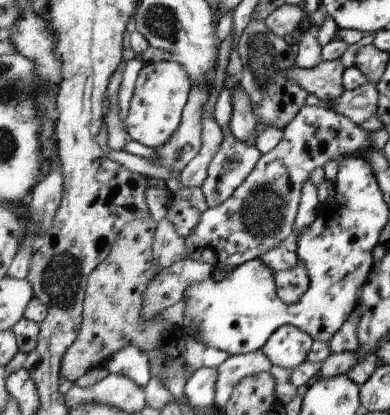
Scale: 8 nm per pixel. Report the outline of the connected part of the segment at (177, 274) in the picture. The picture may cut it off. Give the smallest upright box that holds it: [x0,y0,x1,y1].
[144,258,215,321]

